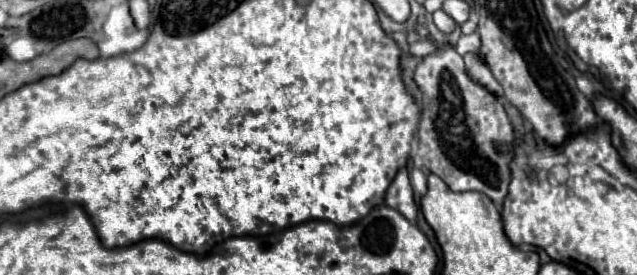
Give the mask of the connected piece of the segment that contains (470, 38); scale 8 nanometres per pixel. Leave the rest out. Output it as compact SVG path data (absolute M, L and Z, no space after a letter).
M474 32L470 35L462 35L457 42L457 45L465 45L465 49L468 53L478 53L481 40L477 32Z

